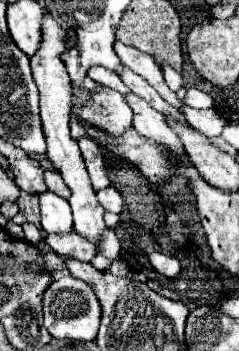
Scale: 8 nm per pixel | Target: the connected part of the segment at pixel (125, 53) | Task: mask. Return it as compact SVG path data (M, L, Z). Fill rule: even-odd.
M116 42L114 44L114 50L118 54L118 58L122 60L122 64L126 64L130 70L134 70L136 74L140 74L144 80L148 80L150 86L156 88L156 92L170 104L174 106L176 110L182 112L182 100L178 100L176 92L172 92L166 82L164 82L164 76L162 76L162 70L160 66L154 62L152 56L132 48L132 46L126 46L122 42Z

